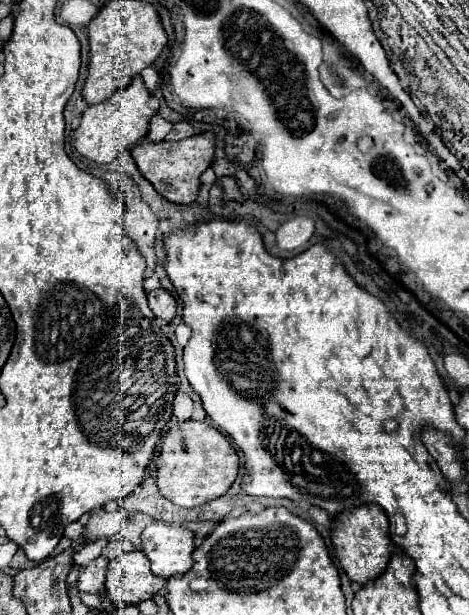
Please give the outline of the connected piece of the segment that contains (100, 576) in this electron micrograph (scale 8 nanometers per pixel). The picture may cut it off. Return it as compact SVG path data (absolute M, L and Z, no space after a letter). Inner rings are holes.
M103 556L91 560L85 568L81 568L77 588L81 592L99 594L105 588L105 570L107 570L107 560Z

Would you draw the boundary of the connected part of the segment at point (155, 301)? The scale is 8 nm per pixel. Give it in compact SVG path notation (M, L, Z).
M157 288L153 292L147 294L147 300L149 300L149 308L153 310L153 314L165 322L171 322L173 316L175 316L175 298L165 290L165 288Z

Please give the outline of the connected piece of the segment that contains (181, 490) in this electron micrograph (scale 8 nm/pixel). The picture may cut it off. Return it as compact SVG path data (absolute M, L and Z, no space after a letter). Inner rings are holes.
M187 420L173 424L161 438L157 486L159 492L177 506L193 508L223 496L237 478L239 456L231 442L215 428L203 422Z

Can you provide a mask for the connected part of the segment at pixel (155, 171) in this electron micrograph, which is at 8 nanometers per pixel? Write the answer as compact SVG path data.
M203 132L179 142L141 142L131 148L131 156L137 162L139 172L153 184L153 188L169 202L191 204L197 198L199 176L211 166L215 150L215 134Z

